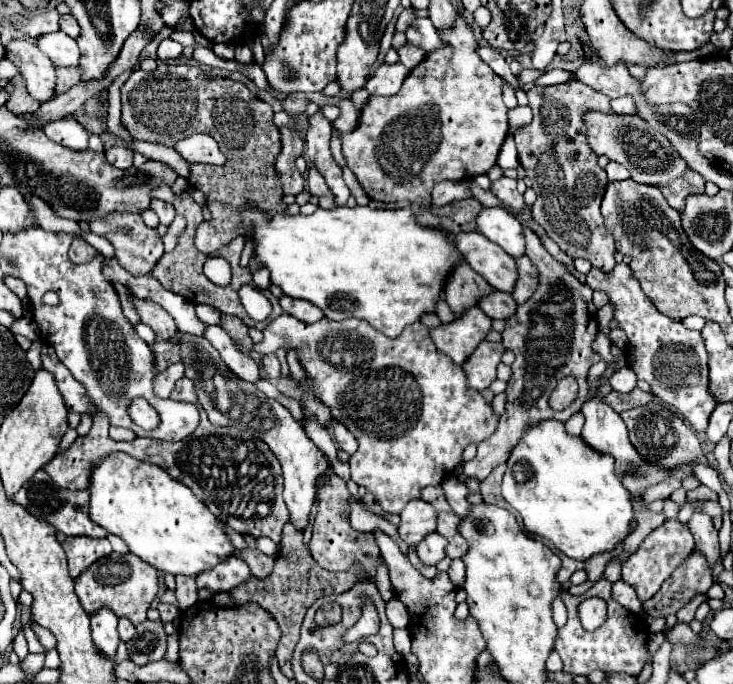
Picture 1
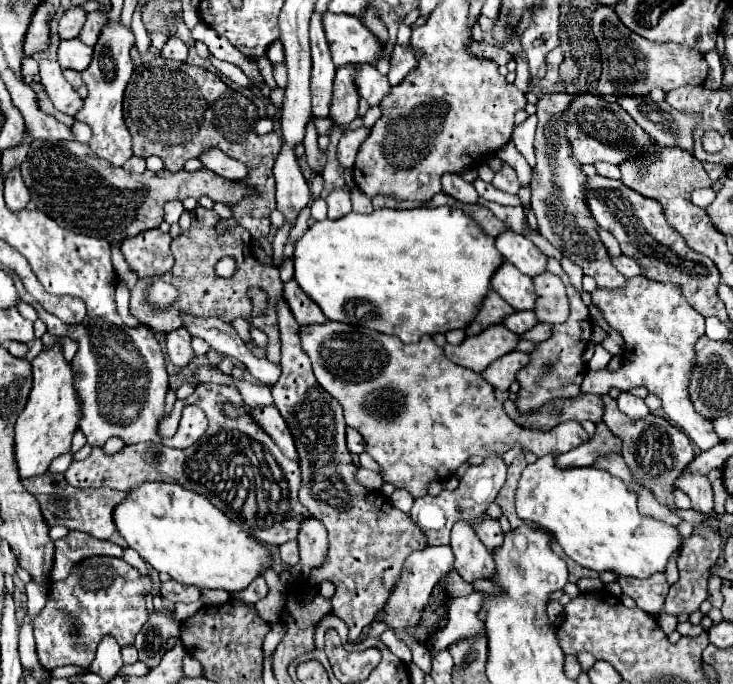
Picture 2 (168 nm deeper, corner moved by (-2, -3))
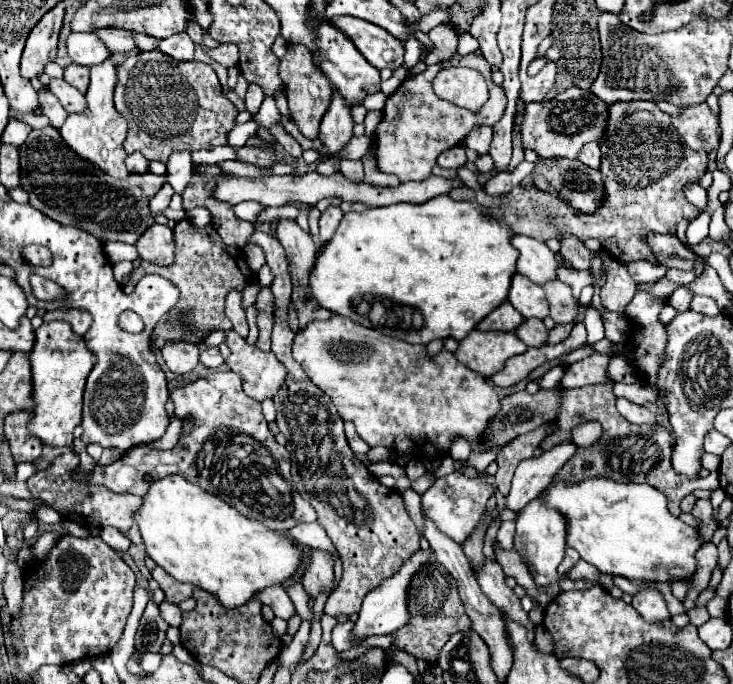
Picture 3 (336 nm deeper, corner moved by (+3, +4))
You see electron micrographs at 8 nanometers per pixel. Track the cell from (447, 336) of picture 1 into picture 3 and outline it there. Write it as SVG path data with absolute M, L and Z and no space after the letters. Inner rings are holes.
M473 329L467 339L459 343L455 357L465 367L471 367L471 371L483 375L485 379L491 379L491 375L503 371L503 365L509 357L521 355L523 351L527 351L527 345L515 333L483 333Z

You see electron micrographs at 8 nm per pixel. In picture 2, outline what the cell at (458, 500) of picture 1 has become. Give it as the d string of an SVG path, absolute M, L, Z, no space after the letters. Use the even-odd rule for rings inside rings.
M484 516L480 522L472 524L472 528L478 532L478 538L488 546L488 550L502 544L502 528L500 528L500 522L496 518Z

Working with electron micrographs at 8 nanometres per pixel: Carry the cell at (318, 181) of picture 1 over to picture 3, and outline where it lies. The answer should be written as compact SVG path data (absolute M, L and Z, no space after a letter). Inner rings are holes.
M289 45L287 47L287 53L279 65L279 77L287 85L287 99L289 99L289 109L295 119L295 125L299 127L299 131L305 137L315 139L319 135L319 123L321 123L323 115L327 113L327 107L333 97L331 83L325 79L325 75L321 71L317 71L317 67L311 61L309 49L303 45Z

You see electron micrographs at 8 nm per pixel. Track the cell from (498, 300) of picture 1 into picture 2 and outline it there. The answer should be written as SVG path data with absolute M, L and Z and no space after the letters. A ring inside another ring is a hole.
M530 310L512 312L512 314L508 314L508 316L502 320L502 324L504 324L508 330L512 330L514 334L522 334L522 332L530 330L532 326L536 326L536 322L538 322L538 318L536 318L536 314L530 312Z

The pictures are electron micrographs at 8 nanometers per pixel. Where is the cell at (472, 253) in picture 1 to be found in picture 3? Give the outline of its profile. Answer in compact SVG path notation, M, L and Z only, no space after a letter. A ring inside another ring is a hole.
M513 275L511 287L509 287L509 303L525 317L545 319L549 315L549 303L545 299L543 287L531 283L523 275Z

